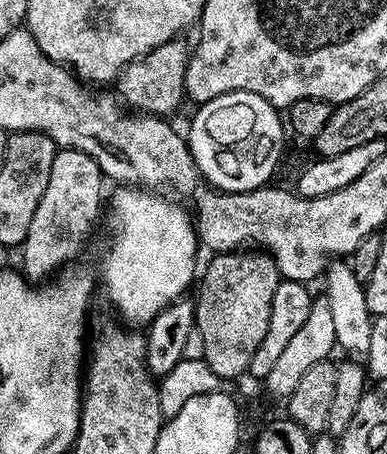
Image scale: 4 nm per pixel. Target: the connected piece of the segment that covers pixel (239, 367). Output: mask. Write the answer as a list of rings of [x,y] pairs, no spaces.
[[[241,250],[239,252],[222,252],[211,257],[208,269],[198,280],[200,293],[194,296],[196,306],[196,328],[202,334],[205,354],[203,360],[214,374],[224,382],[235,376],[244,376],[250,366],[250,358],[254,358],[254,350],[262,343],[266,335],[266,326],[270,326],[270,301],[274,298],[274,290],[278,290],[282,279],[276,263],[271,256],[260,250]]]

